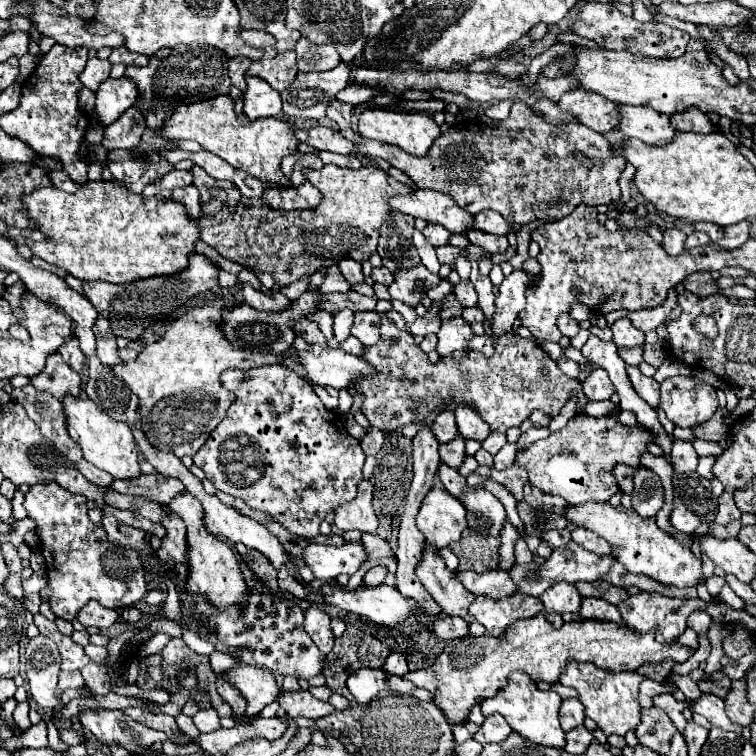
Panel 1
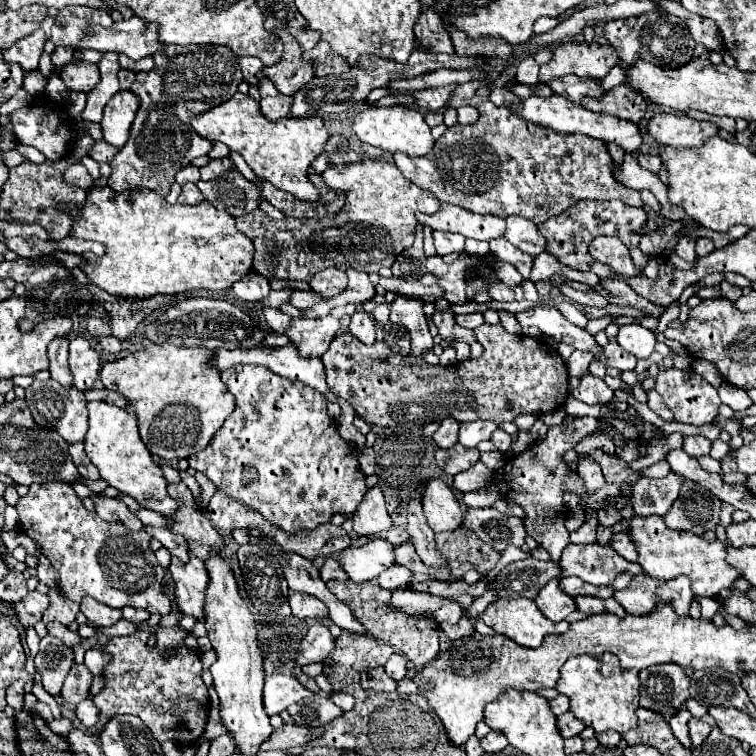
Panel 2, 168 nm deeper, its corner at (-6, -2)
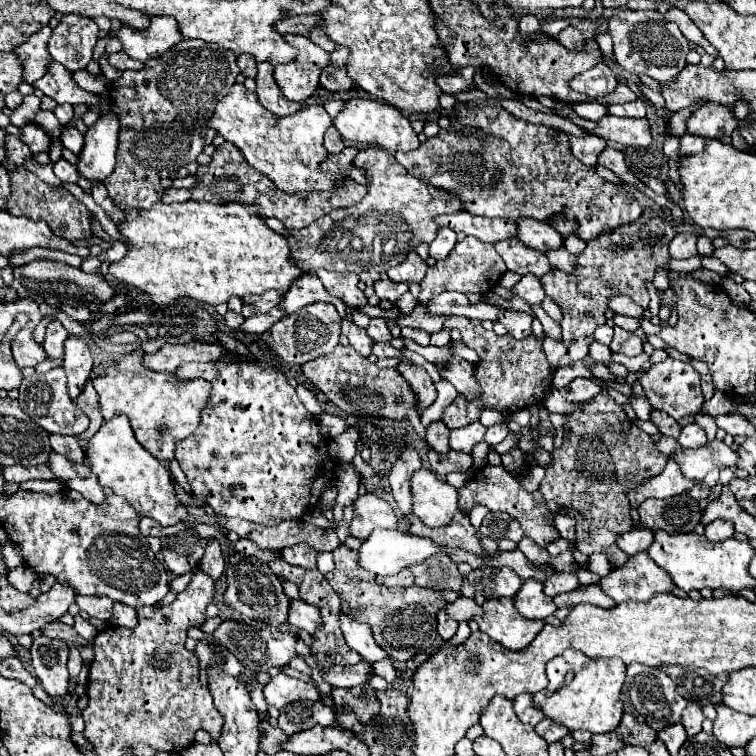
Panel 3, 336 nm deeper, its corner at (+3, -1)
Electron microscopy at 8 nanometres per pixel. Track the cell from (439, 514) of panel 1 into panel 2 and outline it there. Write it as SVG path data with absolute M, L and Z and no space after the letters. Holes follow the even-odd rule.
M430 479L424 491L424 513L434 533L454 531L462 525L462 509L454 491L440 479Z

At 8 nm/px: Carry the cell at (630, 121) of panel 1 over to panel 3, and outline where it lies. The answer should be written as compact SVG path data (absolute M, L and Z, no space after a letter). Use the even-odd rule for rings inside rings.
M705 104L691 112L687 118L687 130L693 136L719 140L721 136L731 136L735 130L735 118L727 106Z

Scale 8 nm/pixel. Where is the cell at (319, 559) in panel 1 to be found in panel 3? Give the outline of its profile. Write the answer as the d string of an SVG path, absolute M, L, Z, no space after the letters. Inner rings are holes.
M373 530L359 548L359 566L367 572L393 576L399 570L423 562L427 556L443 552L429 538L419 538L399 530Z

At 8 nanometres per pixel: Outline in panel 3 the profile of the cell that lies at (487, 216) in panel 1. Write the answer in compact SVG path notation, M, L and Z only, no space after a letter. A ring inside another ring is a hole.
M517 218L515 220L517 224L517 238L533 248L533 250L539 250L539 252L547 252L549 248L557 248L561 246L561 238L557 234L557 230L553 230L547 222L537 222L537 220L531 220L531 218Z

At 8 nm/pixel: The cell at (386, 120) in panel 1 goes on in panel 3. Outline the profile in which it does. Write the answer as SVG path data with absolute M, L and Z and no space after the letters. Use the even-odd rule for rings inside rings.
M353 98L347 102L345 110L337 114L335 118L335 128L339 130L339 134L345 140L357 142L357 144L369 144L369 146L377 146L383 148L387 152L411 152L419 148L419 138L409 122L409 118L397 110L391 104L385 102L377 102L377 100L369 100L369 98Z

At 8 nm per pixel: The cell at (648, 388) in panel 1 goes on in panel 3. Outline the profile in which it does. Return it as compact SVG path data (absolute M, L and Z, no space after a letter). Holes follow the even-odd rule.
M655 408L651 410L651 422L659 428L659 432L663 432L667 436L677 438L677 434L681 432L681 426L679 426L679 422L675 418L669 418L665 412L655 410Z

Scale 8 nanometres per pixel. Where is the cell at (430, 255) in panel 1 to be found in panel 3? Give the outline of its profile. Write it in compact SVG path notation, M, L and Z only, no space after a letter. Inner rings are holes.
M465 238L463 242L457 242L455 250L441 262L435 262L433 266L427 268L425 280L421 282L421 294L419 294L419 302L427 304L433 296L445 292L445 290L455 290L455 292L489 292L497 286L499 278L505 274L505 264L501 262L499 254L495 252L493 244L485 244L477 238Z

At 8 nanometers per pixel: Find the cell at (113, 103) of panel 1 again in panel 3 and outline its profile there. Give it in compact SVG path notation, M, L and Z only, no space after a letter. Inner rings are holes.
M113 112L101 114L87 130L85 146L79 154L77 170L89 180L103 180L115 166L119 118Z

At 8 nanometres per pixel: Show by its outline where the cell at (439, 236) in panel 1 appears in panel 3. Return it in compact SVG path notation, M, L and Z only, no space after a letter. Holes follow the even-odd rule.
M439 228L435 240L429 244L429 254L435 260L443 260L449 256L449 252L453 250L453 246L457 244L455 240L455 232L449 228Z

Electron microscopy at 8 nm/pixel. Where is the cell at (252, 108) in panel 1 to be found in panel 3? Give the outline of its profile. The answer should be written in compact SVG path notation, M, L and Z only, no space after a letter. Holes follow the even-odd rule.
M269 62L257 66L255 82L257 82L257 98L259 98L261 106L265 110L269 110L271 114L289 116L289 114L295 114L301 108L301 104L287 100L281 94L281 90L277 90L277 86L273 82L273 66Z

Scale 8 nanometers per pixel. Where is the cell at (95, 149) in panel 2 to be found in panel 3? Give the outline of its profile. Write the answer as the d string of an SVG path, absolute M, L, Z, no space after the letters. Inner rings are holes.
M69 126L69 128L63 130L63 134L61 134L61 142L63 142L63 146L69 148L73 154L79 154L81 148L83 148L83 144L85 144L83 134L81 134L77 128L73 128L73 126Z

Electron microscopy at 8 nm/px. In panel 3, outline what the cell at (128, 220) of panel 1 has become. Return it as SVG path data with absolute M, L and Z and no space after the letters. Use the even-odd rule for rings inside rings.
M187 200L183 204L157 202L149 210L129 208L125 204L117 204L117 208L125 216L117 228L127 240L127 254L123 260L109 266L109 276L119 284L137 288L141 296L157 306L169 306L181 298L217 306L227 302L231 296L263 294L271 288L285 294L291 282L303 274L303 270L295 266L295 258L289 254L285 238L265 226L257 214L257 206L245 206L237 202L219 206L205 200Z

